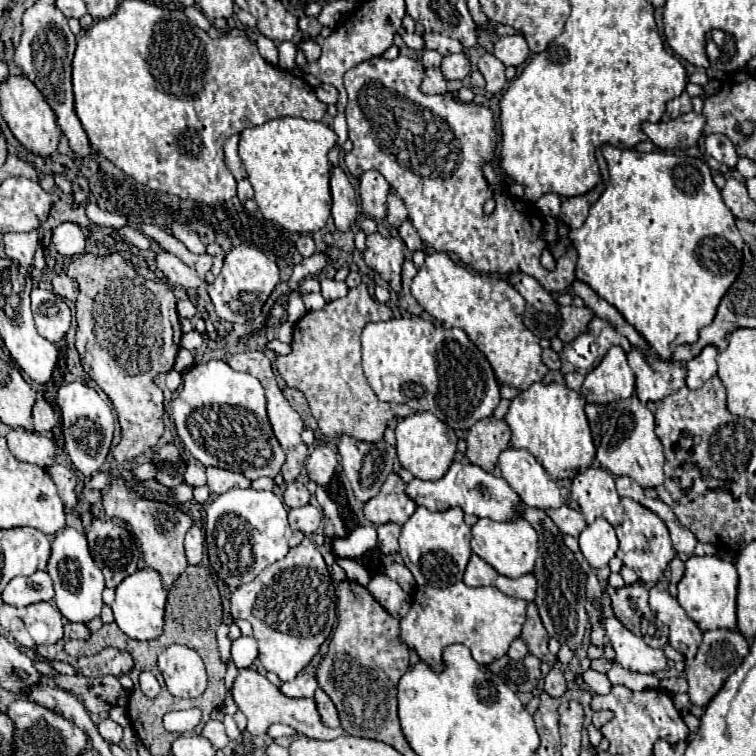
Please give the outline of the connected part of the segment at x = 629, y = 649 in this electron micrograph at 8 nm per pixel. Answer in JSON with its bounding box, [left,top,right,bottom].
[602,617,666,673]

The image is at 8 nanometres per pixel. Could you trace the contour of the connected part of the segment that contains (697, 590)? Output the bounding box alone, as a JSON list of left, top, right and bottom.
[678,555,738,631]

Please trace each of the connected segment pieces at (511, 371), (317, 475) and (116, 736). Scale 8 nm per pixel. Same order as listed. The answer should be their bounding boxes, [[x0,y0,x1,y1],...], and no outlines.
[[412,253,548,391],[306,445,338,485],[98,717,122,743]]

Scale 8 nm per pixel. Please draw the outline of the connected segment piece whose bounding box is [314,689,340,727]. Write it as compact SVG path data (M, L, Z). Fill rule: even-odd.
M318 689L316 695L314 695L314 699L316 699L316 705L318 705L318 711L320 711L322 721L328 727L338 727L340 725L340 717L338 717L338 711L336 711L334 703L330 701L330 697L322 689Z

